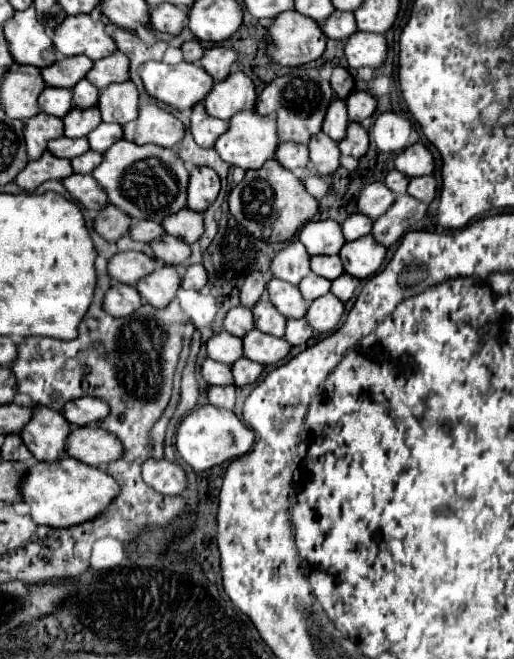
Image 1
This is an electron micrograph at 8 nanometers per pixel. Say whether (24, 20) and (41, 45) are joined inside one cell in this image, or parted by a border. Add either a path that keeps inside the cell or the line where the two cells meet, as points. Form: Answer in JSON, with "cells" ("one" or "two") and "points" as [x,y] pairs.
{"cells":"one","points":[[31,33]]}

